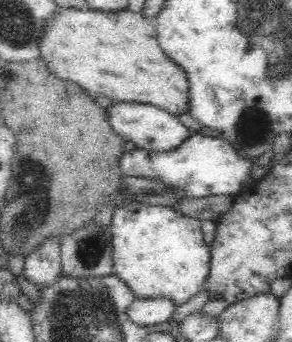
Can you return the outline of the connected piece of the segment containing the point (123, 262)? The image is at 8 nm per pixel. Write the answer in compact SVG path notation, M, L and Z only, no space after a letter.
M130 201L113 209L113 275L124 281L135 298L168 298L178 307L203 289L208 274L210 247L202 237L199 219L172 208Z

